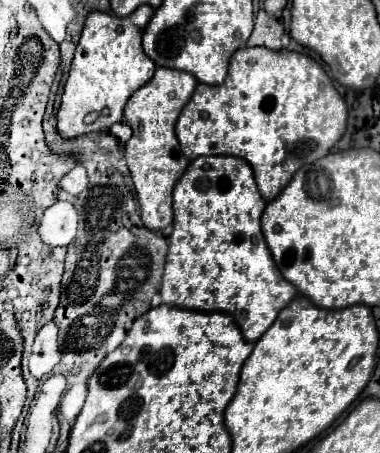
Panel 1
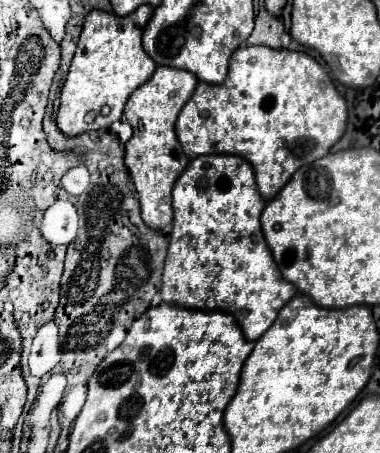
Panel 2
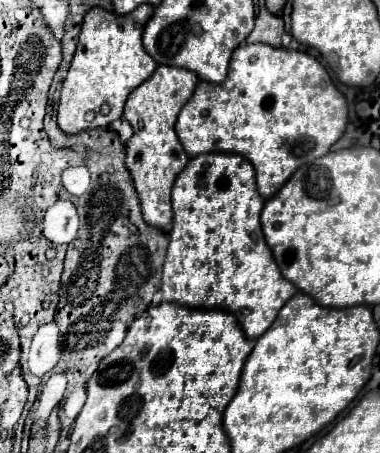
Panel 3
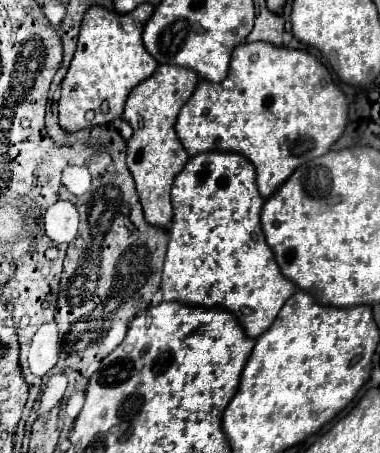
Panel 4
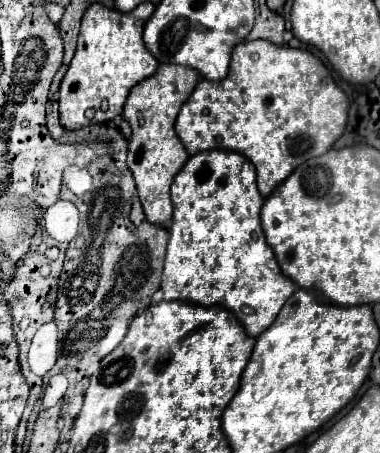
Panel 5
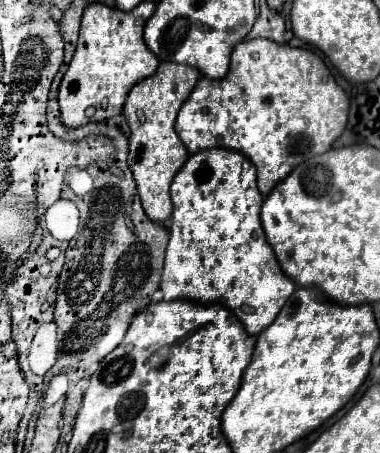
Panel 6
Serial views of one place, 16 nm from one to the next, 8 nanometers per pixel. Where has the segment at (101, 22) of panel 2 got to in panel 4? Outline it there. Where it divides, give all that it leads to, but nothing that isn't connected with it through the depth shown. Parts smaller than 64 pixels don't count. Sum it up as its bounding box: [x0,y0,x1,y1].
[60,4,158,132]

